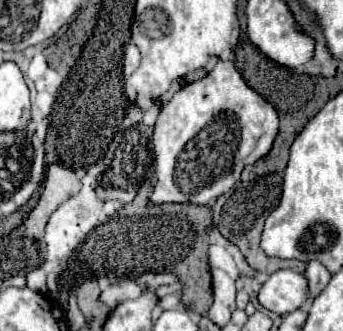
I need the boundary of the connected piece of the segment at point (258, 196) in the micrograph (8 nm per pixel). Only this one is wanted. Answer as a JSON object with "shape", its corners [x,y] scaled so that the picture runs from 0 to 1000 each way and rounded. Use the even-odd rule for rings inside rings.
{"shape":[[[787,523],[776,535],[741,535],[741,541],[711,541],[694,547],[682,565],[676,595],[659,607],[653,637],[647,637],[647,662],[641,662],[641,704],[671,722],[676,734],[694,740],[694,752],[706,758],[706,770],[717,776],[717,789],[729,795],[729,807],[741,807],[758,825],[799,825],[810,813],[845,807],[863,813],[869,825],[892,819],[892,795],[886,789],[828,789],[828,782],[805,782],[805,776],[781,776],[764,752],[758,752],[758,710],[770,692],[770,668],[776,656],[810,625],[816,613],[816,583],[822,583],[822,529],[816,523]]]}

